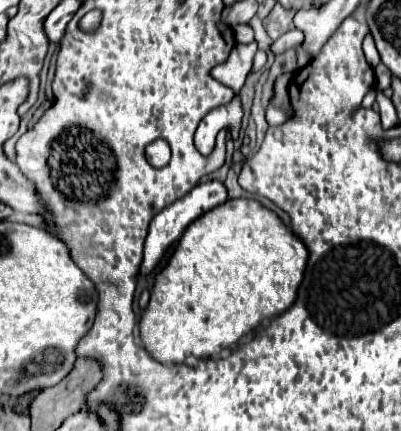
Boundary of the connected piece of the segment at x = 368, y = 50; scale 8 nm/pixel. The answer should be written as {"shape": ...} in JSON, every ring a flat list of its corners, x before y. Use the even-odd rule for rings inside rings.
{"shape":[[366,35,366,39,364,39,364,55,366,55,366,59,368,59,368,63,370,63,372,67,376,67,376,65,380,63,380,55,378,55,378,51,376,51,376,47,374,47,372,35]]}

